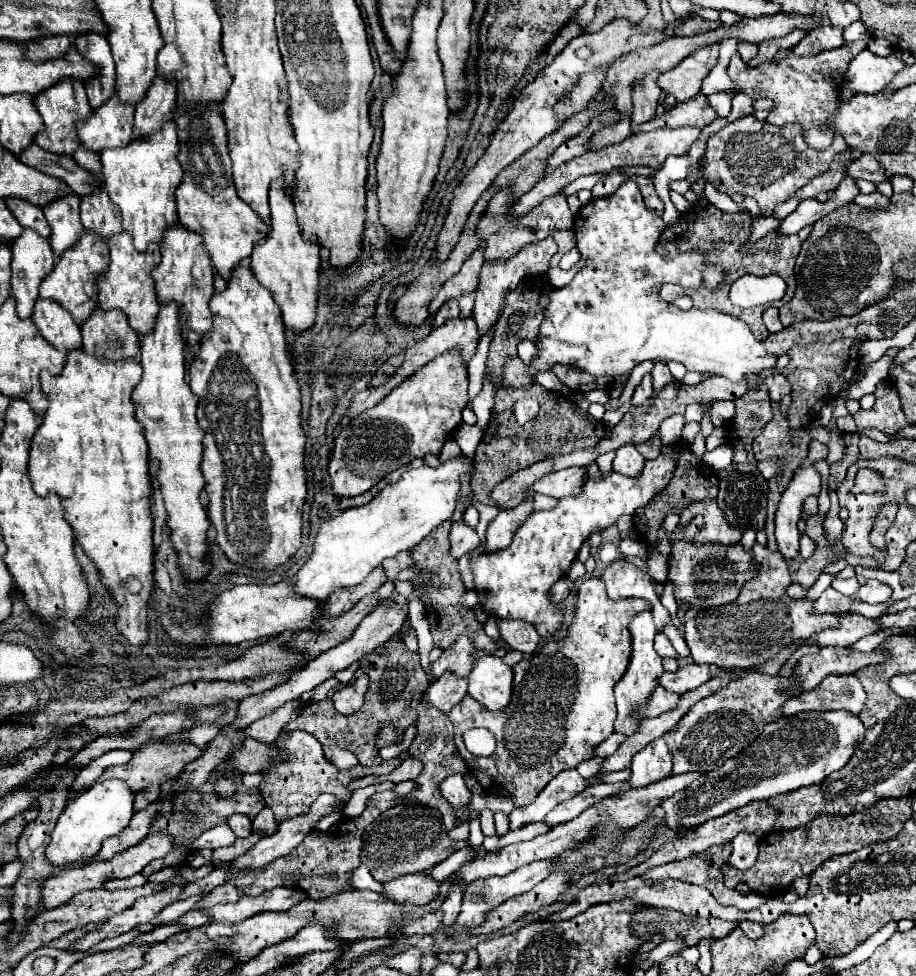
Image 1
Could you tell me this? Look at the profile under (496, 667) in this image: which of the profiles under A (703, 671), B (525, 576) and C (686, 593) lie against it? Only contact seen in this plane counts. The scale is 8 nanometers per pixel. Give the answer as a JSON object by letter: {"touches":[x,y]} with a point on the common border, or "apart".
{"A":"apart","B":"apart","C":"apart"}

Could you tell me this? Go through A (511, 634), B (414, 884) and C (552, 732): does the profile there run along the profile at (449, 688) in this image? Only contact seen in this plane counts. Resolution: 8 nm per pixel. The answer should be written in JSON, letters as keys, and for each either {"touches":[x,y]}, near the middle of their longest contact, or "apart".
{"A":"apart","B":"apart","C":{"touches":[456,703]}}

